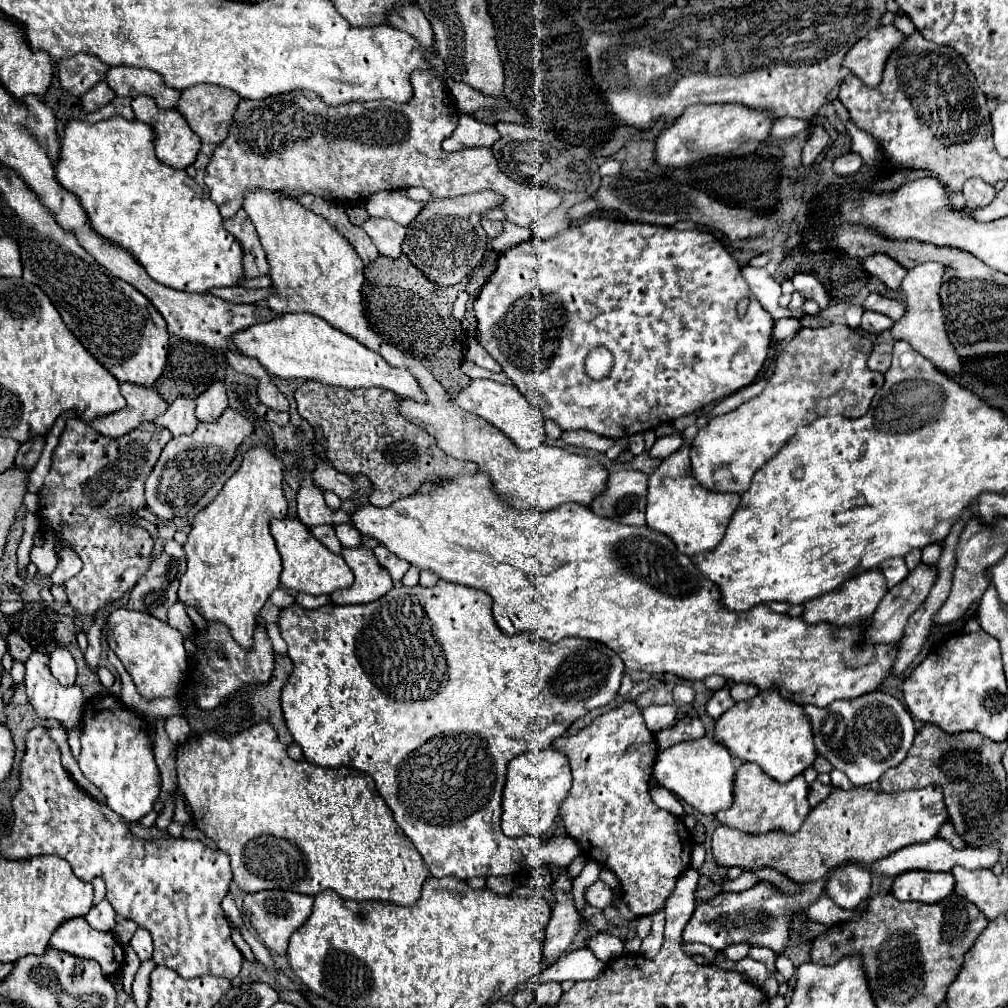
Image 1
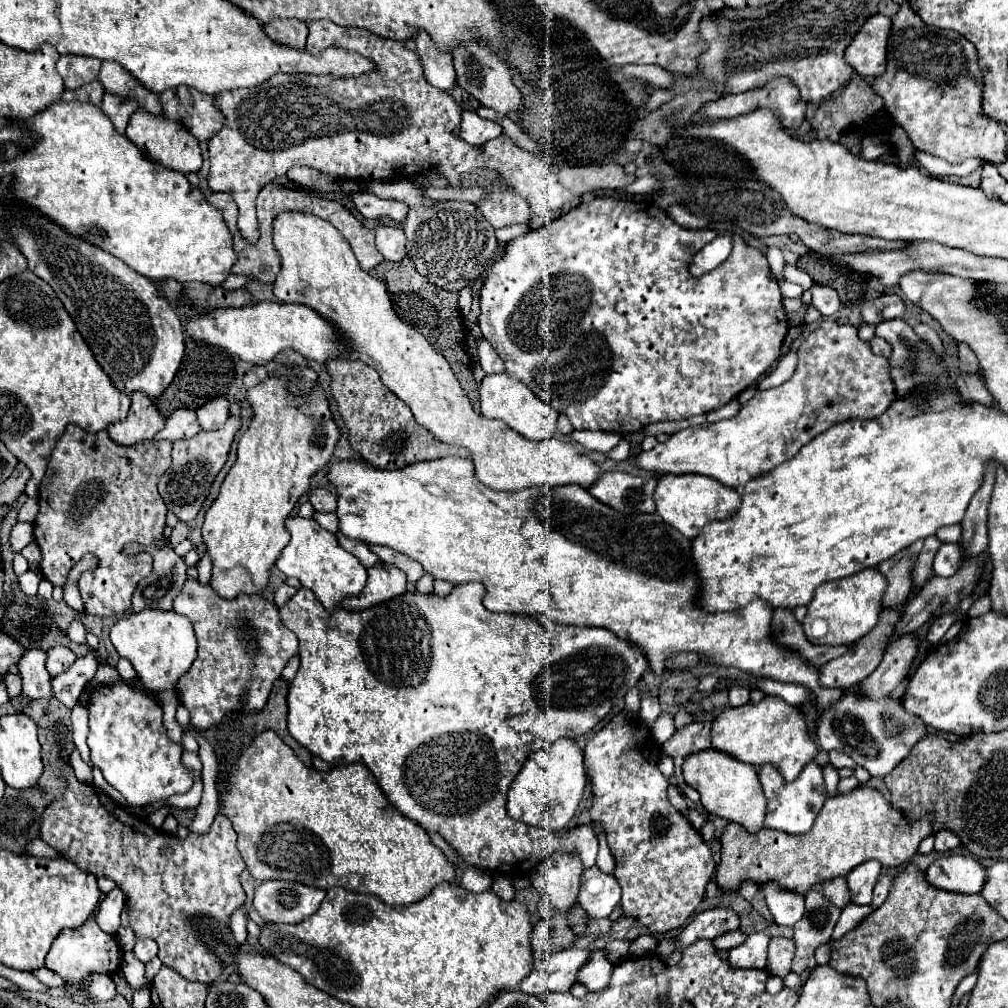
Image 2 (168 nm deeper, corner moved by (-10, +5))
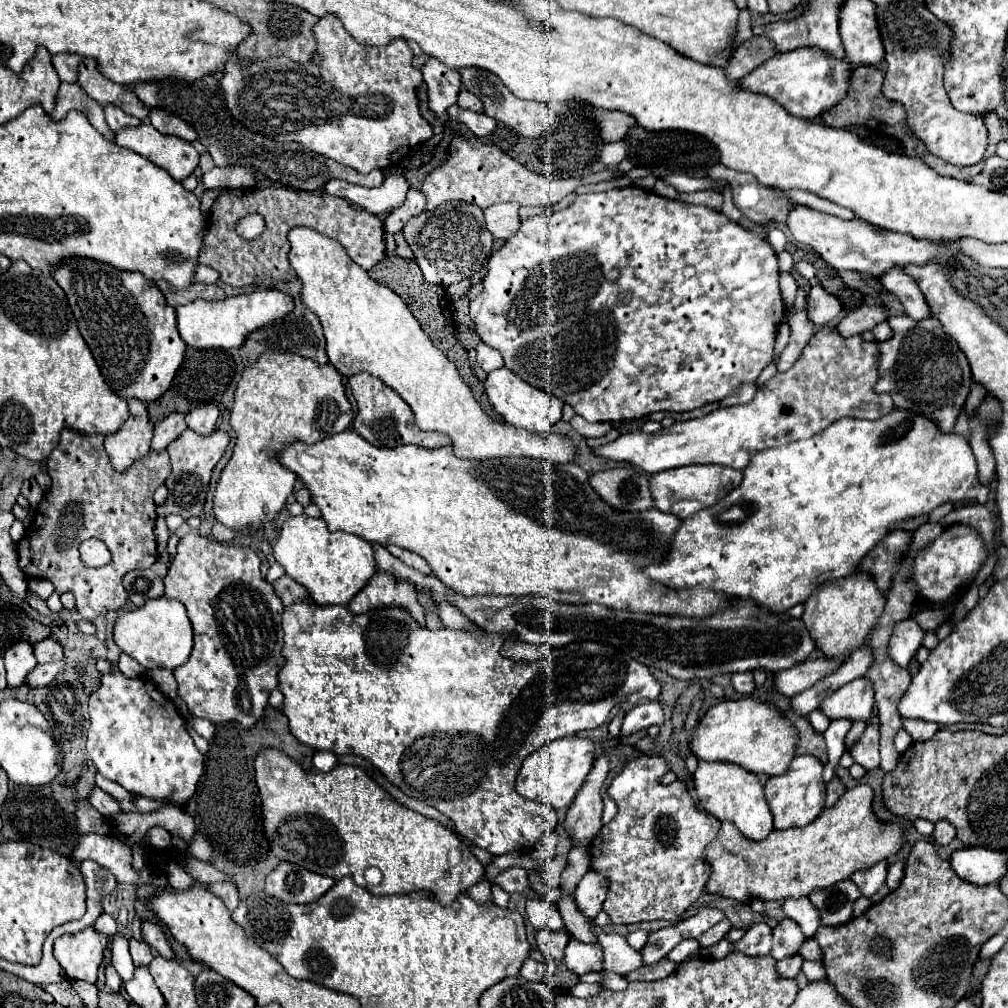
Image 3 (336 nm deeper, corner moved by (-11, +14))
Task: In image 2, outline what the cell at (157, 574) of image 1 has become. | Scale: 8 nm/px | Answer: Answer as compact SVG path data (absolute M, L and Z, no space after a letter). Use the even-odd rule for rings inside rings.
M169 541L161 547L151 545L151 555L155 557L155 567L151 575L137 585L131 597L135 613L143 609L173 609L173 599L181 591L187 577L183 557L173 553Z

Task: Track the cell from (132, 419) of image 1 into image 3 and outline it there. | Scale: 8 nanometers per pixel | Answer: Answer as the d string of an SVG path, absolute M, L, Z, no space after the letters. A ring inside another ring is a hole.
M138 398L128 402L130 416L120 426L118 432L108 434L104 440L104 448L112 460L116 470L126 470L136 458L142 458L150 452L150 440L154 434L154 424L148 416L146 404Z

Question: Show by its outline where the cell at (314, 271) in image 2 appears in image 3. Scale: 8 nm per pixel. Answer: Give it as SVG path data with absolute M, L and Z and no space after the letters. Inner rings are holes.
M296 226L288 232L292 244L290 266L302 282L300 300L314 312L324 328L330 364L344 376L370 372L394 388L412 408L422 430L434 430L452 438L458 458L534 458L550 462L574 462L576 446L562 434L532 434L506 422L496 422L474 400L448 356L434 346L408 306L388 286L372 280L344 250L344 246L314 228Z

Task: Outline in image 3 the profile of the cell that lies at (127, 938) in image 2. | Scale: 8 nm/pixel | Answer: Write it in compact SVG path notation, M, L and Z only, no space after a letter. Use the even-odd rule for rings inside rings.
M116 934L112 938L112 966L118 970L118 974L122 976L124 982L128 982L132 978L134 972L134 964L128 952L128 938L124 938L122 934Z

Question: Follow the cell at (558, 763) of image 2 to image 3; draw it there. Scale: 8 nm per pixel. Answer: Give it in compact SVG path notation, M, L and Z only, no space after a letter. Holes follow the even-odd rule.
M566 736L554 742L544 744L536 752L532 752L524 762L516 778L516 792L534 802L542 802L552 806L554 810L568 808L574 802L574 796L582 788L590 768L594 762L594 744L588 738Z

